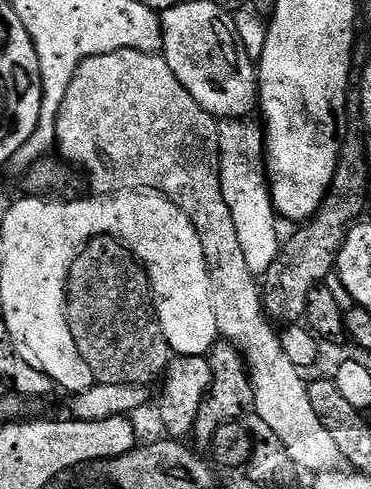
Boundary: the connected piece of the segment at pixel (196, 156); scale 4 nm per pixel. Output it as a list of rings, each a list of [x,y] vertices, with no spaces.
[[[122,49],[84,61],[74,73],[74,81],[70,81],[70,89],[66,89],[66,101],[58,113],[56,147],[63,162],[75,165],[81,172],[88,171],[92,187],[96,190],[93,192],[97,196],[111,197],[121,191],[164,195],[174,201],[174,205],[178,205],[186,217],[190,217],[208,262],[214,321],[218,321],[220,339],[231,343],[248,365],[254,411],[274,429],[275,436],[282,441],[289,457],[296,462],[301,472],[341,470],[344,463],[342,453],[338,453],[338,445],[334,445],[330,433],[326,433],[322,421],[318,421],[318,416],[310,406],[308,383],[300,376],[303,375],[301,368],[296,367],[294,361],[286,357],[286,353],[282,353],[277,328],[266,318],[257,276],[252,275],[246,266],[242,244],[238,242],[238,229],[234,229],[234,217],[230,217],[230,205],[226,205],[226,197],[222,197],[220,123],[213,115],[206,113],[202,105],[190,97],[190,93],[186,93],[182,81],[174,77],[163,54]]]

